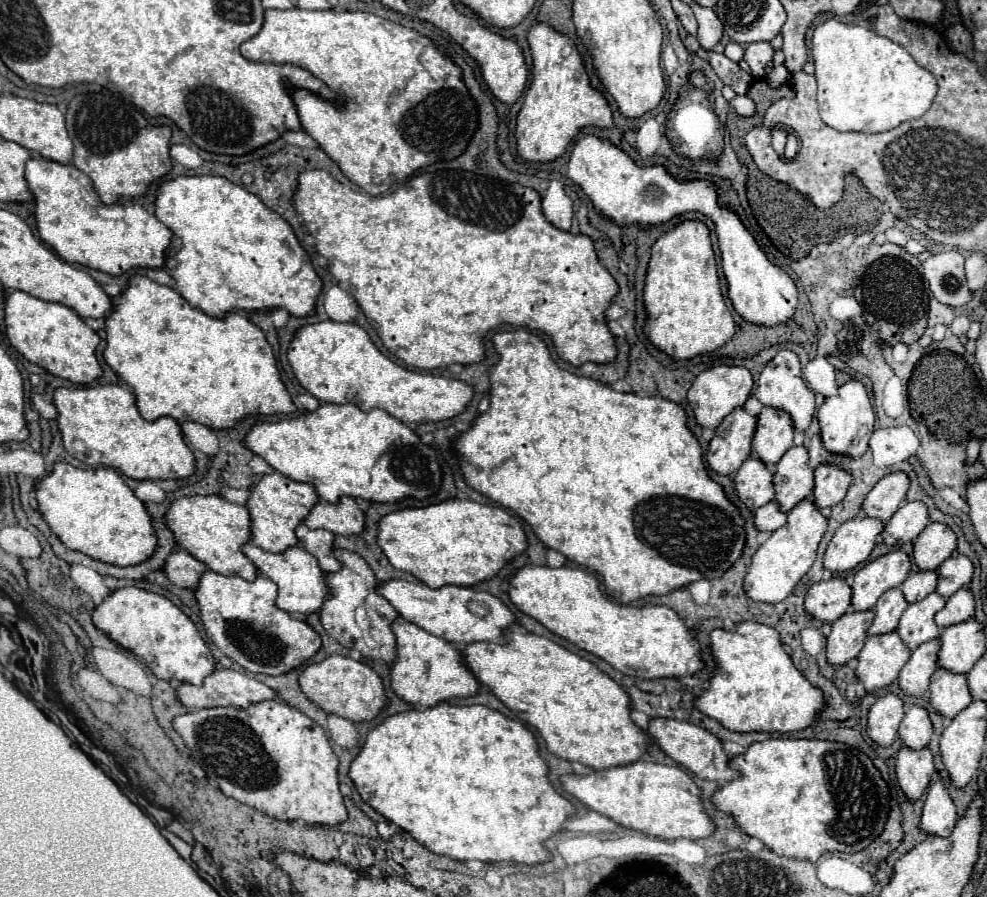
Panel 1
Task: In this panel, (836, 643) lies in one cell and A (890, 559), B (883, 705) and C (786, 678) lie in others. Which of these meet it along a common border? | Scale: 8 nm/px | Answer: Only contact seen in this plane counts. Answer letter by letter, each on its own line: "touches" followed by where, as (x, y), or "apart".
A: touches (860, 611)
B: apart
C: apart

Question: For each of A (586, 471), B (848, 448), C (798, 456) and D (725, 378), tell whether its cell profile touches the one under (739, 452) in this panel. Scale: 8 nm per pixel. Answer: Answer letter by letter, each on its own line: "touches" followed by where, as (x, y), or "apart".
A: touches (704, 461)
B: apart
C: apart
D: touches (727, 415)

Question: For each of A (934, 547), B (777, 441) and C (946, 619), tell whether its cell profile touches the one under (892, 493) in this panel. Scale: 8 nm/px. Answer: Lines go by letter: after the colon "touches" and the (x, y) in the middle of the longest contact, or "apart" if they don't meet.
A: apart
B: apart
C: apart

